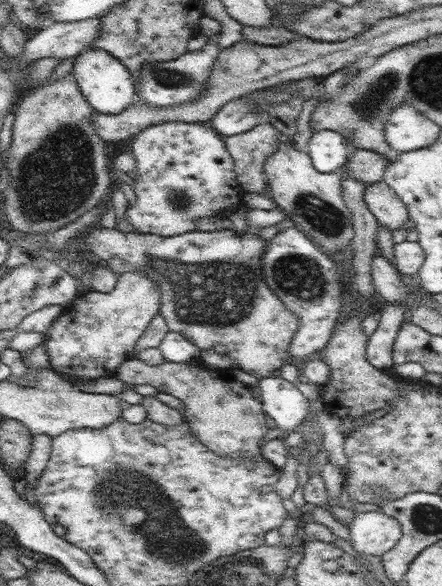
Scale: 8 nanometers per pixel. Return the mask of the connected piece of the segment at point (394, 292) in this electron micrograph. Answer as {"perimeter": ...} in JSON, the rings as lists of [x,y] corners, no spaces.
{"perimeter":[[[381,255],[373,257],[371,275],[379,295],[389,303],[400,303],[409,294],[409,288],[403,284],[397,268],[387,258]]]}

